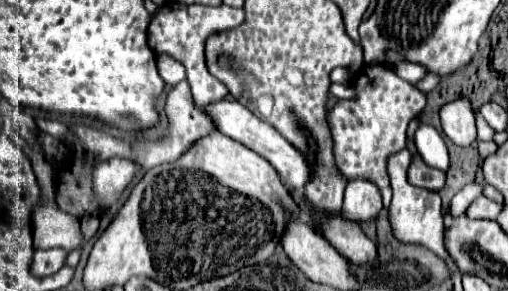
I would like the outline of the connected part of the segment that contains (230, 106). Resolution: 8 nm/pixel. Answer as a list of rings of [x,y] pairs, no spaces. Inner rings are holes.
[[[224,97],[224,99],[220,99],[220,101],[214,101],[214,103],[206,105],[206,107],[200,107],[200,111],[204,111],[204,113],[214,121],[216,131],[220,131],[220,133],[224,133],[226,137],[230,137],[230,139],[246,145],[248,149],[256,151],[256,153],[262,155],[266,161],[270,161],[270,165],[278,171],[278,175],[280,175],[280,179],[282,179],[284,185],[292,185],[292,187],[296,187],[296,191],[298,191],[298,189],[302,189],[302,187],[306,185],[306,181],[310,179],[310,167],[308,167],[306,159],[304,159],[282,135],[278,135],[278,131],[276,131],[272,125],[268,125],[268,123],[260,121],[258,117],[254,117],[254,115],[252,115],[242,103],[238,103],[236,99]]]

